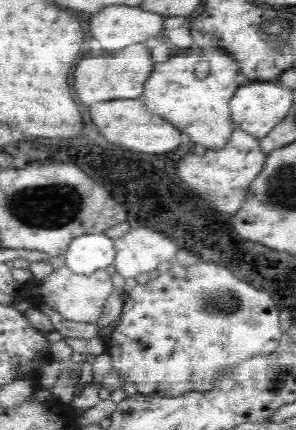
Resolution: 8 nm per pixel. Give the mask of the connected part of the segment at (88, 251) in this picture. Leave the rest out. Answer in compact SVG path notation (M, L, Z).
M104 232L82 233L68 241L63 254L73 272L85 273L113 264L115 248Z

